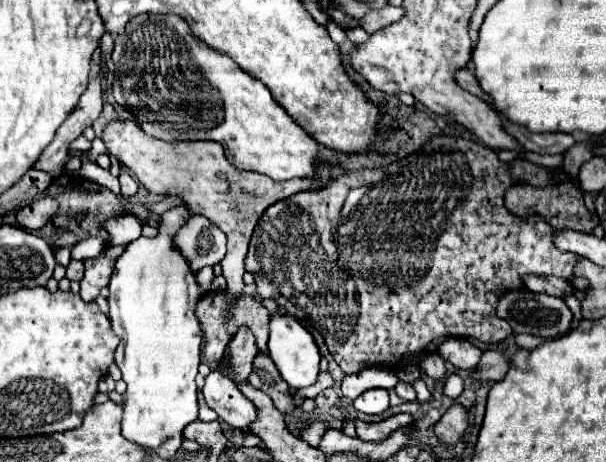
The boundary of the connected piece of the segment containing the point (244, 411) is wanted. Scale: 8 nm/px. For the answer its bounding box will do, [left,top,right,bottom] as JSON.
[201,371,257,431]

